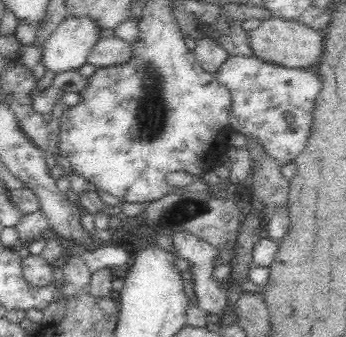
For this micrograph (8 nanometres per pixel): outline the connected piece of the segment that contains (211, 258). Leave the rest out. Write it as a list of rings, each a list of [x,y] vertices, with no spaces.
[[[175,233],[173,243],[178,257],[189,262],[193,293],[199,306],[213,315],[225,313],[226,291],[221,282],[213,278],[214,269],[221,265],[218,261],[220,251],[188,233]]]

